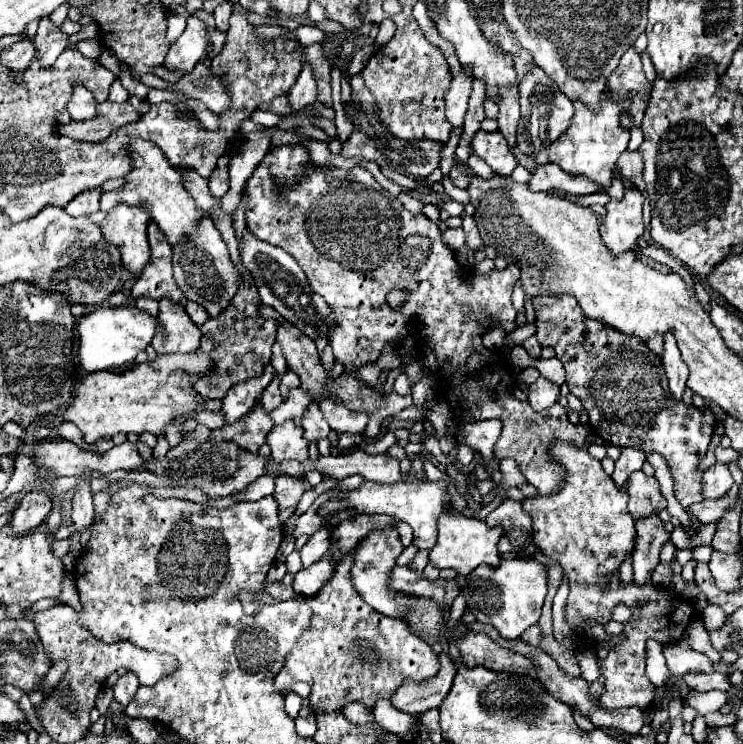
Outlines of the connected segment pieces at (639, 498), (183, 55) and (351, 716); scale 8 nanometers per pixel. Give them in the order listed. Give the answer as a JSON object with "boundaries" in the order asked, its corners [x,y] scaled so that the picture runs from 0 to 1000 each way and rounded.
{"boundaries":[[[[865,633],[852,636],[836,657],[847,665],[847,690],[852,692],[852,698],[884,692],[898,679],[882,641],[871,641]]],[[[254,23],[249,42],[230,60],[222,77],[222,90],[233,95],[246,95],[246,98],[260,95],[260,90],[279,71],[281,58],[284,58],[284,44],[276,36],[276,31],[265,23]]],[[[485,944],[467,945],[462,952],[464,964],[479,973],[502,972],[503,965],[494,953],[489,952],[489,946]]]]}

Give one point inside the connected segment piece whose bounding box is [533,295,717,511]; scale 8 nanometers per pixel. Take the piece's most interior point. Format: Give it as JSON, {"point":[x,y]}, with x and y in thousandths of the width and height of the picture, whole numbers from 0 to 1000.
{"point":[813,496]}

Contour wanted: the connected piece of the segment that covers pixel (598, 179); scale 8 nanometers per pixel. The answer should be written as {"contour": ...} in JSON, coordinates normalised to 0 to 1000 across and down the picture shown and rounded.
{"contour":[[[814,122],[806,152],[795,152],[787,141],[779,141],[779,136],[771,136],[771,141],[774,141],[774,157],[769,160],[766,173],[750,190],[742,192],[739,216],[752,222],[760,233],[771,238],[790,238],[793,243],[809,249],[809,254],[817,257],[825,241],[828,216],[844,200],[847,192],[847,179],[833,168],[833,155],[844,147],[847,136],[825,138]]]}

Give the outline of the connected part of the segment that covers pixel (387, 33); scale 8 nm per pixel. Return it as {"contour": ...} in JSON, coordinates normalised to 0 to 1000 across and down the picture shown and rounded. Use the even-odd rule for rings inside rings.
{"contour":[[[518,26],[518,28],[513,28],[513,34],[510,34],[510,47],[507,47],[507,58],[521,58],[526,50],[532,47],[532,31],[526,28],[526,26]]]}

